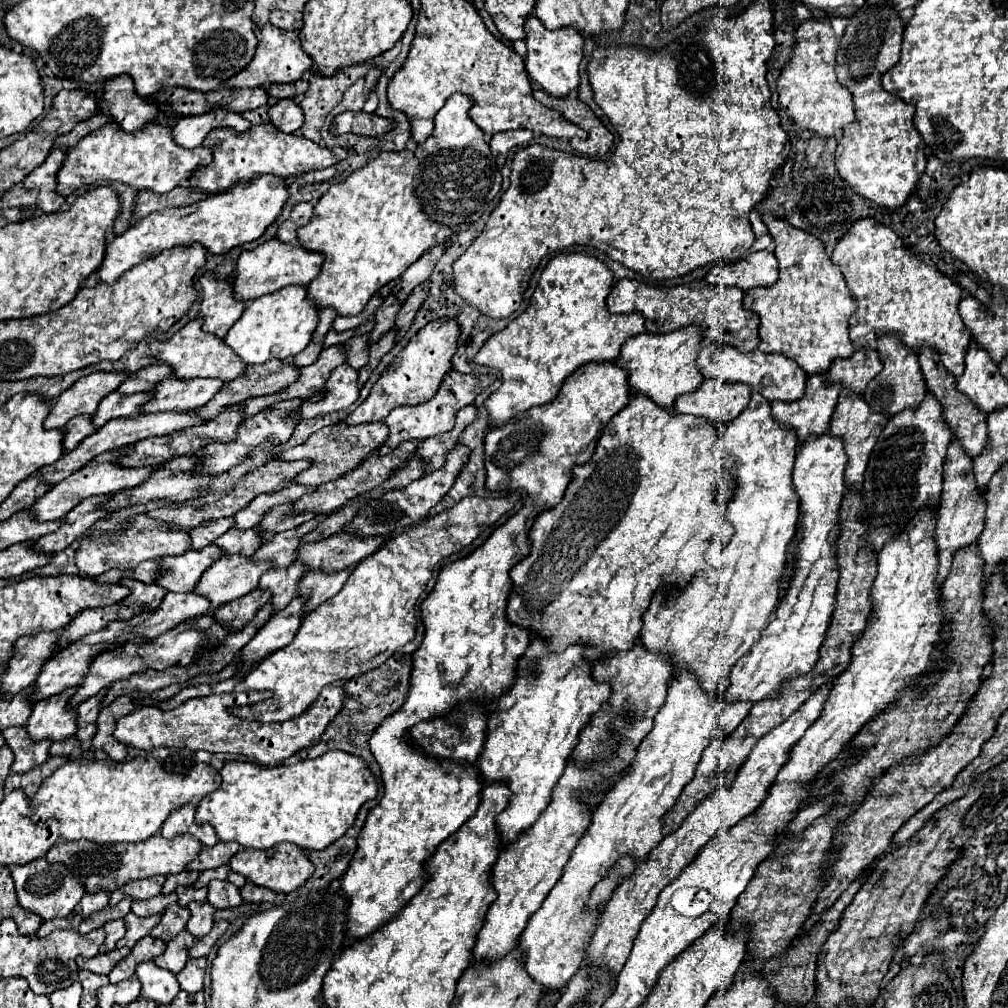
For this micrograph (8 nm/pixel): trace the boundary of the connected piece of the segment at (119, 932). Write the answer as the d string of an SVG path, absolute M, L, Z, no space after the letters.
M123 919L107 921L107 923L105 923L105 933L107 933L107 937L105 937L105 943L101 945L99 953L111 951L111 949L115 947L115 943L125 935L125 923L123 923Z

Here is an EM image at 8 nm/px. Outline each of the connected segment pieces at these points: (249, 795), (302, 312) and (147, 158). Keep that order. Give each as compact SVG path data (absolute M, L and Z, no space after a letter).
M327 751L317 759L303 759L295 765L275 765L275 767L229 761L219 773L223 777L223 783L217 791L209 793L209 797L201 799L195 811L195 821L199 825L201 823L213 825L221 841L237 841L241 847L251 847L261 851L271 849L283 841L295 843L301 849L315 849L315 851L325 849L327 845L343 837L347 829L353 827L361 805L377 797L375 777L369 765L361 757L349 755L345 751Z
M289 285L249 303L241 319L229 329L225 343L247 365L265 363L271 359L287 359L295 357L309 345L317 323L319 323L317 305L307 297L307 287Z
M107 123L101 129L83 137L75 147L71 147L57 171L57 193L69 197L83 185L93 185L99 181L121 181L135 191L147 189L153 193L167 193L175 189L183 179L189 179L197 167L209 165L209 149L181 149L173 141L173 133L165 125L147 125L135 133L125 133L119 125Z

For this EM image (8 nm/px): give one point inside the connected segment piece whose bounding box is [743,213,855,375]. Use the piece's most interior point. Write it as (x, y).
(804, 314)

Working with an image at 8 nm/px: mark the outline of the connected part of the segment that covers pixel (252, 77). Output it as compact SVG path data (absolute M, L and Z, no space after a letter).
M265 25L259 33L261 33L261 41L257 45L257 51L255 51L255 57L251 59L251 63L247 65L247 69L237 73L237 77L231 77L229 81L225 81L223 87L241 89L241 87L269 87L273 83L295 83L307 71L311 71L313 61L301 49L297 31L281 31L273 25Z

